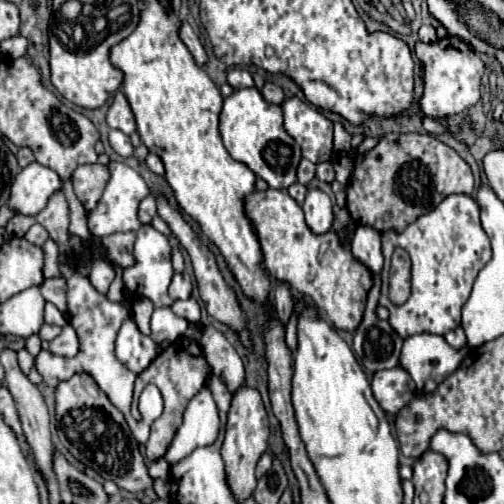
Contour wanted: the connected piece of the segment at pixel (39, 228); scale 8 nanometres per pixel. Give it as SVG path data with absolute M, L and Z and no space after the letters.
M34 224L28 232L26 232L26 236L24 236L30 244L34 244L34 246L44 246L44 242L46 242L46 228L42 226L42 224Z

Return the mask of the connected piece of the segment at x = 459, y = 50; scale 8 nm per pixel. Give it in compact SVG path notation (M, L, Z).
M446 36L438 42L418 46L418 58L424 62L424 98L420 108L430 118L442 118L448 114L458 114L480 100L480 82L484 74L484 62L474 54L474 50L456 36Z

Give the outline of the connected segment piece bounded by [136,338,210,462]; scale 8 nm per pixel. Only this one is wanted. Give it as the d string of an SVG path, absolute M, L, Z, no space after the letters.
M180 338L178 342L174 342L178 354L176 358L156 358L142 374L138 374L138 380L136 380L136 386L146 386L146 384L156 384L158 390L162 392L164 396L164 412L158 420L152 422L152 428L150 428L150 438L146 442L146 458L150 462L162 458L176 434L176 430L180 428L182 424L182 414L188 406L188 402L192 400L192 396L204 386L208 374L210 374L210 368L202 356L202 348L194 342L190 342L188 338Z

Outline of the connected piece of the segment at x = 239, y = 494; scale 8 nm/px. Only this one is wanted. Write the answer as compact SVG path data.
M250 386L238 388L238 392L234 392L234 396L232 396L232 404L230 404L230 412L228 412L226 438L222 444L222 458L226 462L226 474L230 480L230 488L240 502L244 502L256 488L254 468L256 468L258 458L268 450L268 438L270 438L270 422L268 422L268 414L264 410L260 392Z

